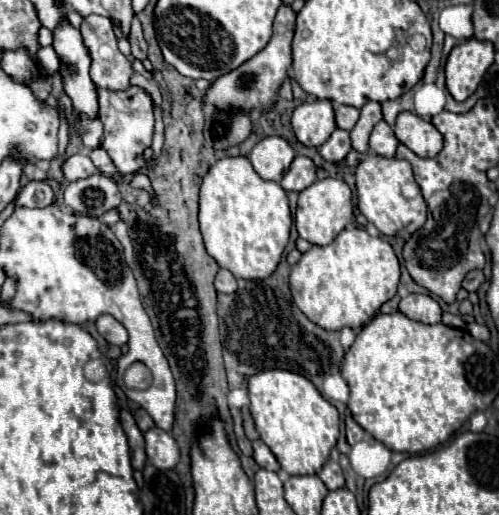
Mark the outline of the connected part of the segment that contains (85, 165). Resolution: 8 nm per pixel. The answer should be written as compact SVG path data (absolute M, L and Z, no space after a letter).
M77 153L77 155L71 155L69 159L65 159L63 165L61 165L61 171L63 171L67 181L85 179L85 177L97 173L93 161L87 155L83 155L83 153Z

